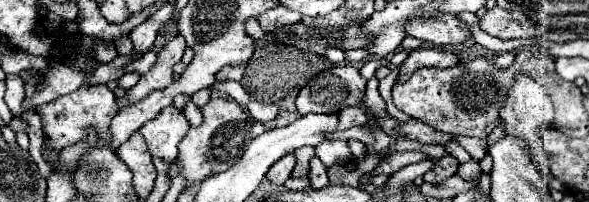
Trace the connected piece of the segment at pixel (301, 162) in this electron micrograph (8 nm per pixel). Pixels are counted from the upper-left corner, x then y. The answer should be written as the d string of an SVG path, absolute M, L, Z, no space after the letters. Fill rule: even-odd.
M304 146L298 148L295 151L296 154L296 167L294 167L294 171L292 171L292 179L302 179L302 177L306 177L308 175L308 171L310 171L310 159L314 157L314 147L312 146Z

